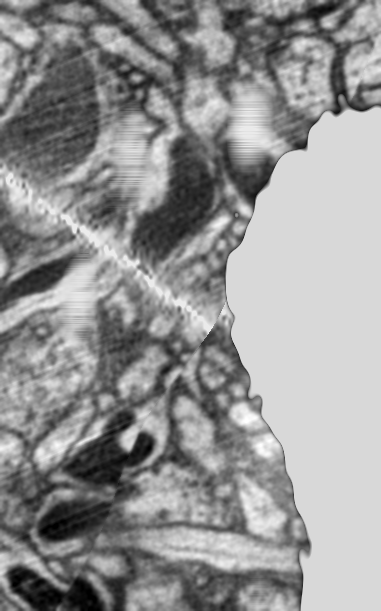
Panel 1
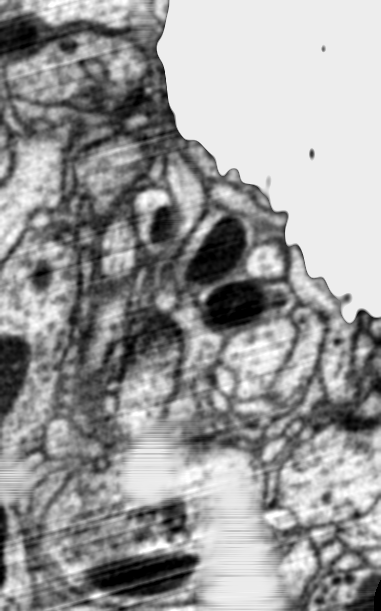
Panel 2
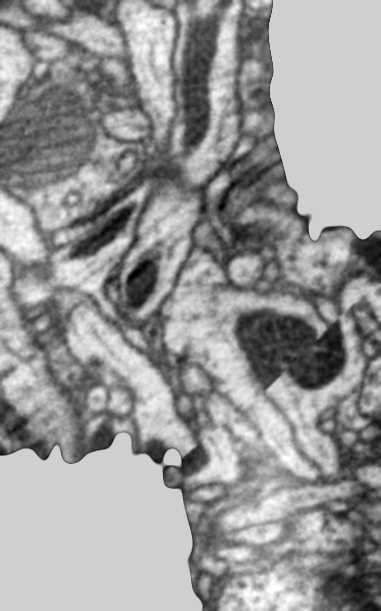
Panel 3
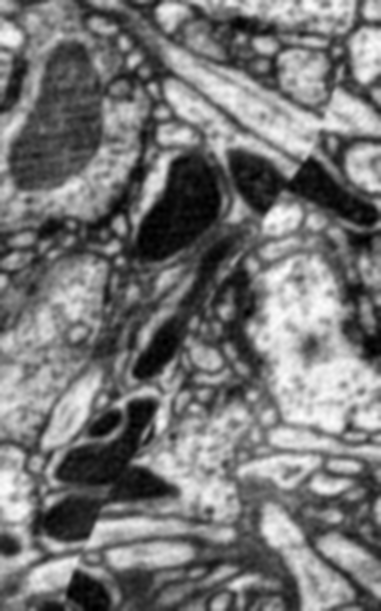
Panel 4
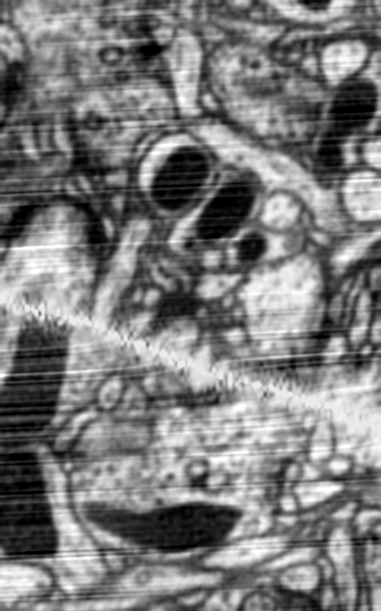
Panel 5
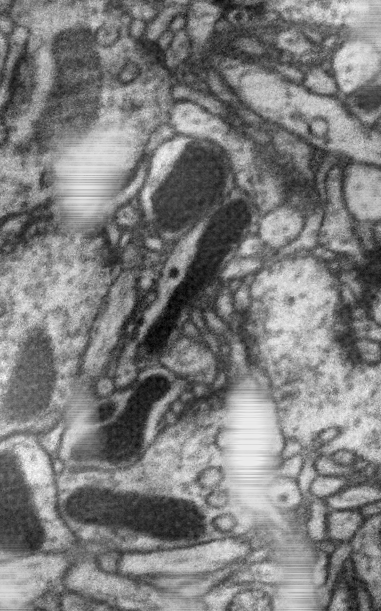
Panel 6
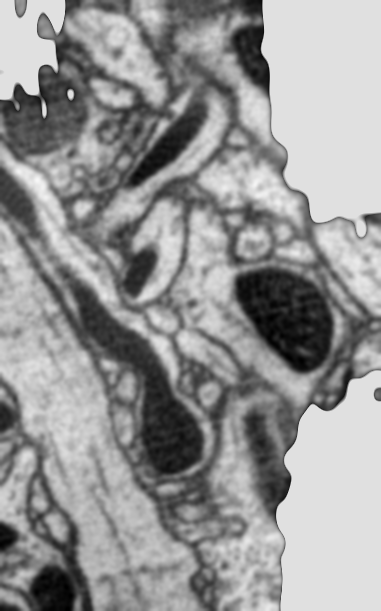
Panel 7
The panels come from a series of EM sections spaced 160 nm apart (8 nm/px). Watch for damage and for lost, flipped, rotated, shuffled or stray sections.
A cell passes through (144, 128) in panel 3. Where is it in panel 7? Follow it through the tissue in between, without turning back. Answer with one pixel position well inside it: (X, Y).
(112, 95)

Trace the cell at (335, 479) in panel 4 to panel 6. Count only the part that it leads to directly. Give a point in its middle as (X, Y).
(362, 495)

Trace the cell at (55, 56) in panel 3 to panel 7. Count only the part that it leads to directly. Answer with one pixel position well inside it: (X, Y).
(113, 41)

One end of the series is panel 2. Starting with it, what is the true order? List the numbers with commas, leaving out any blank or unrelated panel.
2, 5, 6, 4, 1, 3, 7

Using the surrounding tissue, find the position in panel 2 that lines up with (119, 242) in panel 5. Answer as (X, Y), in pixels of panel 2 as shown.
(99, 294)

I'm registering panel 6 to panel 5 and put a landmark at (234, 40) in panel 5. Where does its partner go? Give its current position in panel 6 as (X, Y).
(243, 44)

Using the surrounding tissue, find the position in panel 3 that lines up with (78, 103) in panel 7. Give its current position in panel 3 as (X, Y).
(73, 135)

